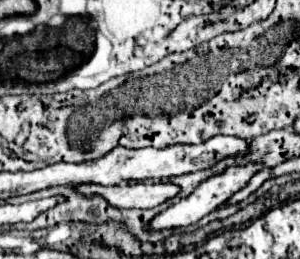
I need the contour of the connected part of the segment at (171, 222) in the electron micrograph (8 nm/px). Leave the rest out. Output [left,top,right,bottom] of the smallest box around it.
[150,163,264,229]

